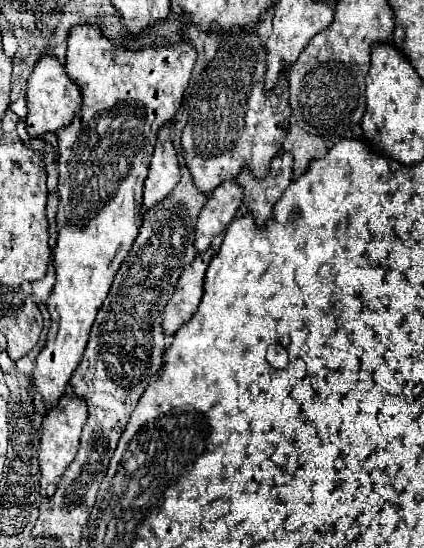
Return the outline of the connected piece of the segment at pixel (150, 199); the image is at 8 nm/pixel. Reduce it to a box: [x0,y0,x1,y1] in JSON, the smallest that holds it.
[143,127,179,211]

